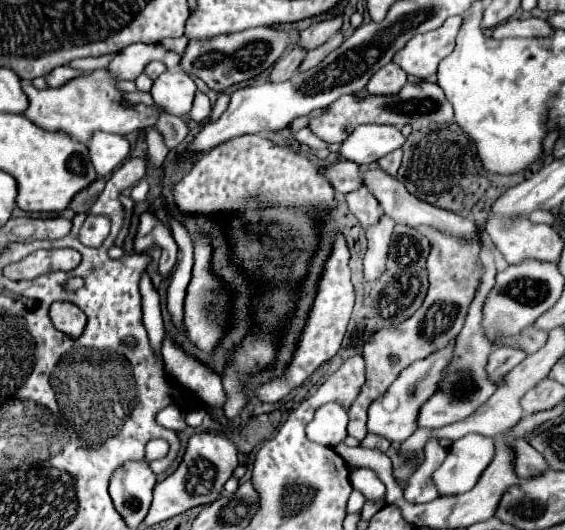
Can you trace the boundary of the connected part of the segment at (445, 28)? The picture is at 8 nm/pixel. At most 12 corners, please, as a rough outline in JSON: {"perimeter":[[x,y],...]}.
{"perimeter":[[462,17],[416,34],[394,63],[418,81],[436,75],[454,49]]}

